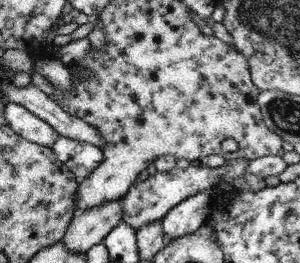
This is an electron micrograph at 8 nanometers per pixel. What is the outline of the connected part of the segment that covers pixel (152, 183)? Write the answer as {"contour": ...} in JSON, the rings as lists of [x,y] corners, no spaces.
{"contour":[[[225,162],[221,167],[207,169],[207,168],[194,168],[188,164],[182,166],[176,165],[167,172],[155,172],[152,176],[141,182],[137,182],[135,186],[132,184],[121,198],[119,206],[121,206],[121,223],[128,224],[134,231],[149,222],[161,220],[165,214],[179,202],[185,200],[189,196],[193,196],[201,190],[212,189],[217,186],[217,182],[221,180],[221,174],[228,170],[227,163]]]}

